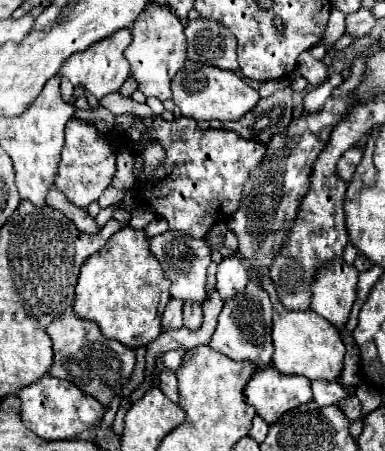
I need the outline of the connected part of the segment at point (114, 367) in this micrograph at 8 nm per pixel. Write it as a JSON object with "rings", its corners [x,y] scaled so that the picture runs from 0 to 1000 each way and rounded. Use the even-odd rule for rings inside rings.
{"rings":[[[177,683],[166,701],[145,705],[119,727],[119,736],[140,763],[140,807],[130,816],[130,829],[140,838],[197,851],[213,869],[249,882],[265,900],[286,900],[296,882],[312,882],[312,865],[338,843],[353,812],[353,780],[343,772],[275,749],[249,714],[203,705],[187,683]]]}

